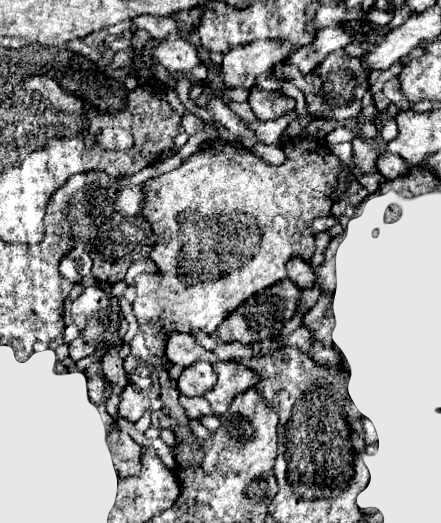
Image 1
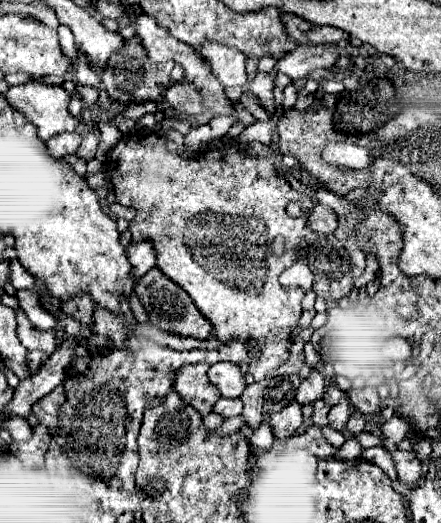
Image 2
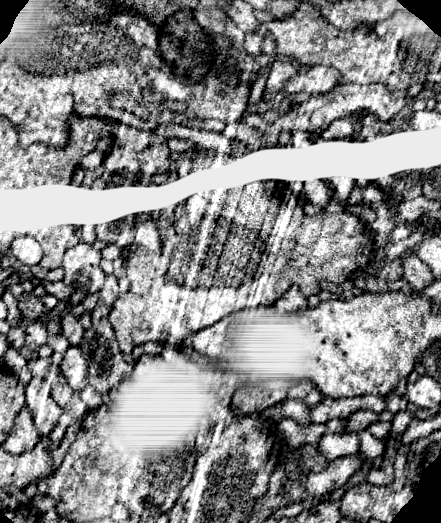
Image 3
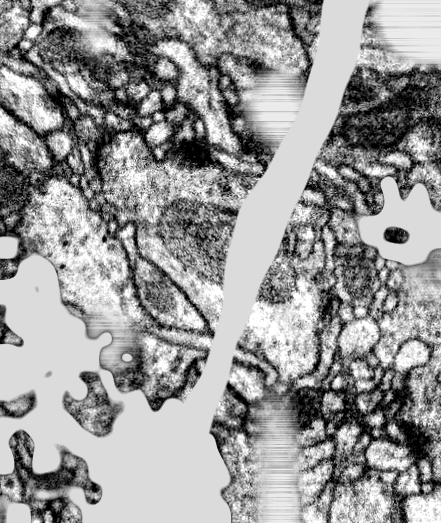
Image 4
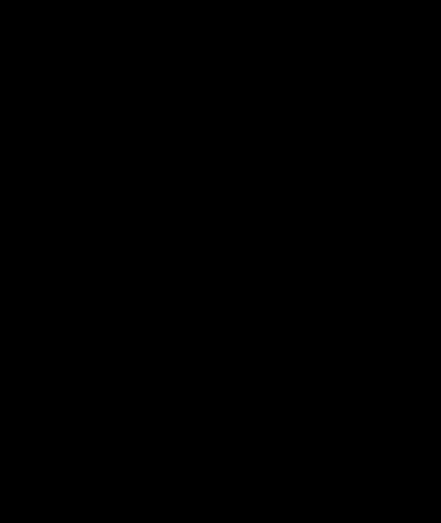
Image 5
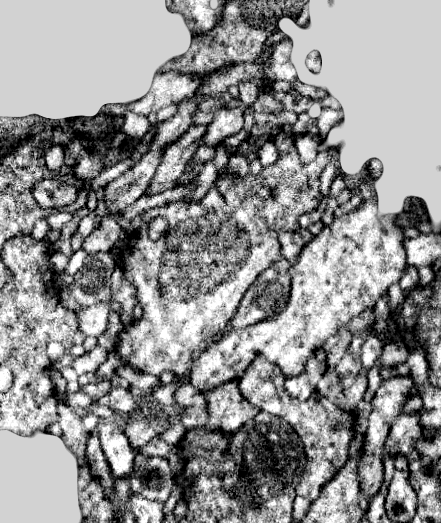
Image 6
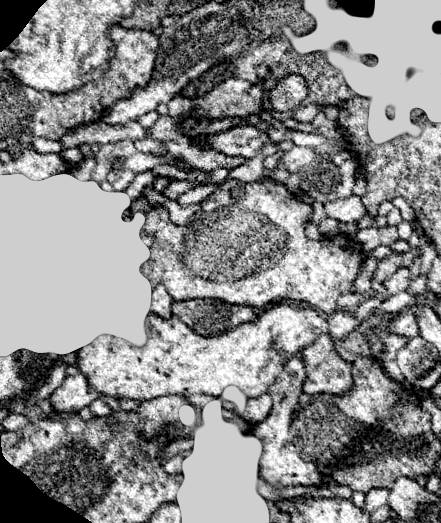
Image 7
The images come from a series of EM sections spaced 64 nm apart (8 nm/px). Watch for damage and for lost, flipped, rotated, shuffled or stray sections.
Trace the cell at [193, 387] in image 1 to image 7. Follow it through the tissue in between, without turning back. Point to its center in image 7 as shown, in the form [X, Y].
[139, 357]

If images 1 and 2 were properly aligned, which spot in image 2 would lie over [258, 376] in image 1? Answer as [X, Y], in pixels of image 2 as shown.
[166, 369]

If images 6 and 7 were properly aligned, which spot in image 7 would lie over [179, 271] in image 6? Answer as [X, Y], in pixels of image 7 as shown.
[255, 238]

